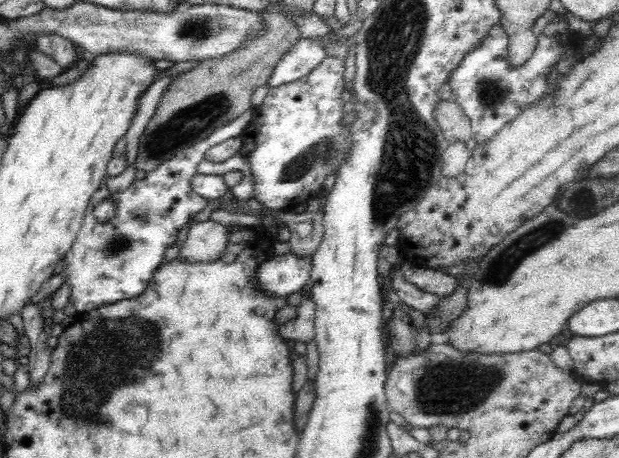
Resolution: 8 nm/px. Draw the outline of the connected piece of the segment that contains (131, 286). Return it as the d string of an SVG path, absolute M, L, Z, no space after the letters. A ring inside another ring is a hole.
M254 108L243 112L232 122L217 128L206 140L194 143L156 170L145 173L142 179L134 179L125 191L113 196L103 186L92 194L81 229L65 256L67 264L62 272L66 278L64 282L71 288L70 301L77 314L140 296L146 290L155 270L164 262L164 252L173 246L178 231L211 201L190 189L190 180L197 173L198 164L205 160L209 148L224 140L240 138L254 112ZM114 197L115 215L108 222L98 222L94 207Z

